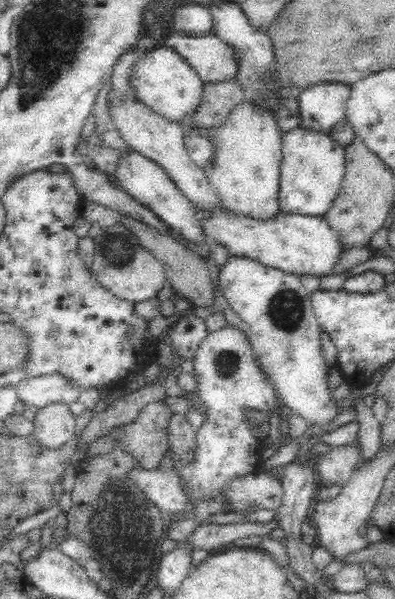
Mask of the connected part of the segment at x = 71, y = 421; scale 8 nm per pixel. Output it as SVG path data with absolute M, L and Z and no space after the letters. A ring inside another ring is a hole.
M53 404L38 411L33 423L34 436L45 449L60 449L76 435L76 417L66 405Z

